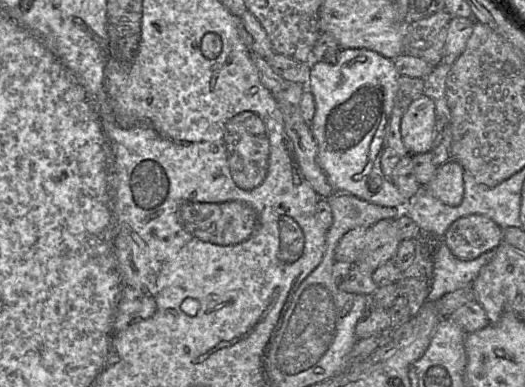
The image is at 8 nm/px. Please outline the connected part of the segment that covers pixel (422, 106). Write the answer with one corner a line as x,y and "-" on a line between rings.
422,95
410,104
400,125
401,138
408,155
431,152
435,124
436,111
431,99

